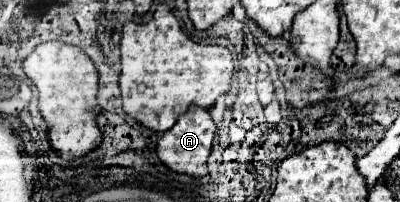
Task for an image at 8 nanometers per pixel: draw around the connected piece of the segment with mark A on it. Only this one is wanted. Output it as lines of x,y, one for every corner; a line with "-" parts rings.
190,106
186,114
182,114
178,118
178,122
166,130
156,146
158,158
172,170
180,172
180,174
190,174
190,176
206,176
208,172
208,154
210,154
210,146
212,146
212,138
216,132
216,122
212,120
210,112
206,108
200,106

